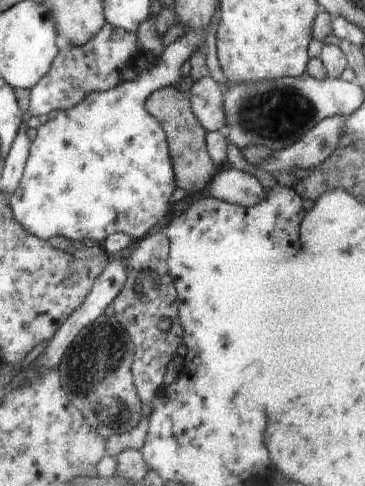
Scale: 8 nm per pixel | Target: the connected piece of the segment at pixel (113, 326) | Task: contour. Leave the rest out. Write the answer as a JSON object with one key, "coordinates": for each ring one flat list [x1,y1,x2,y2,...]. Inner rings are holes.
{"coordinates":[[100,315,90,325,82,327,58,369,67,399,84,415,88,424,106,439,114,434,128,433,142,419,142,403,131,373,135,348,130,341,115,315]]}

